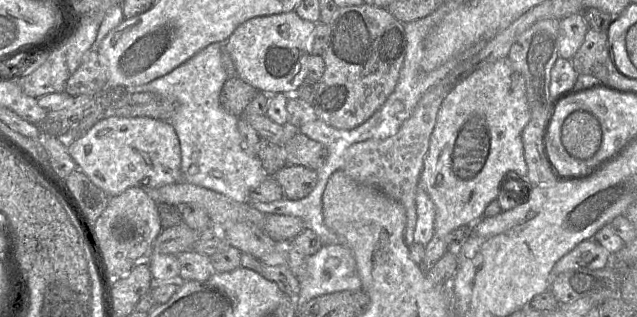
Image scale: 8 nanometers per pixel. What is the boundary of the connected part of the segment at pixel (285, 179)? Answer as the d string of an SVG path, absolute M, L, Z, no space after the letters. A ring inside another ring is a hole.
M287 164L278 170L273 178L282 188L285 198L300 200L314 189L317 171L304 166Z

